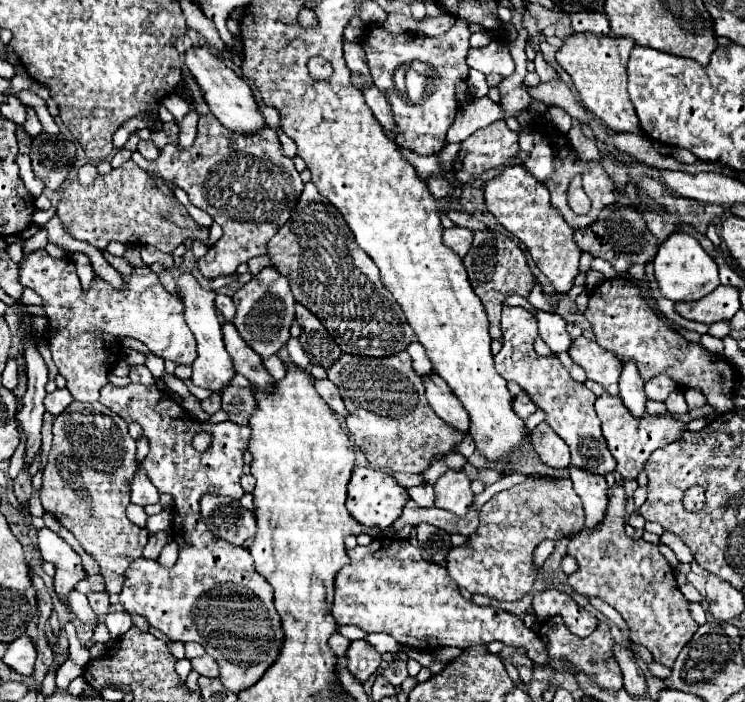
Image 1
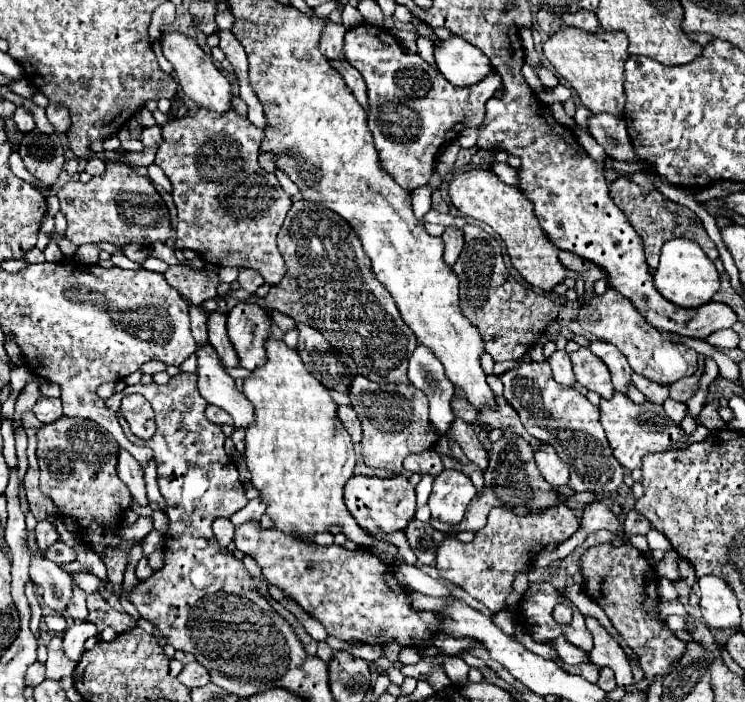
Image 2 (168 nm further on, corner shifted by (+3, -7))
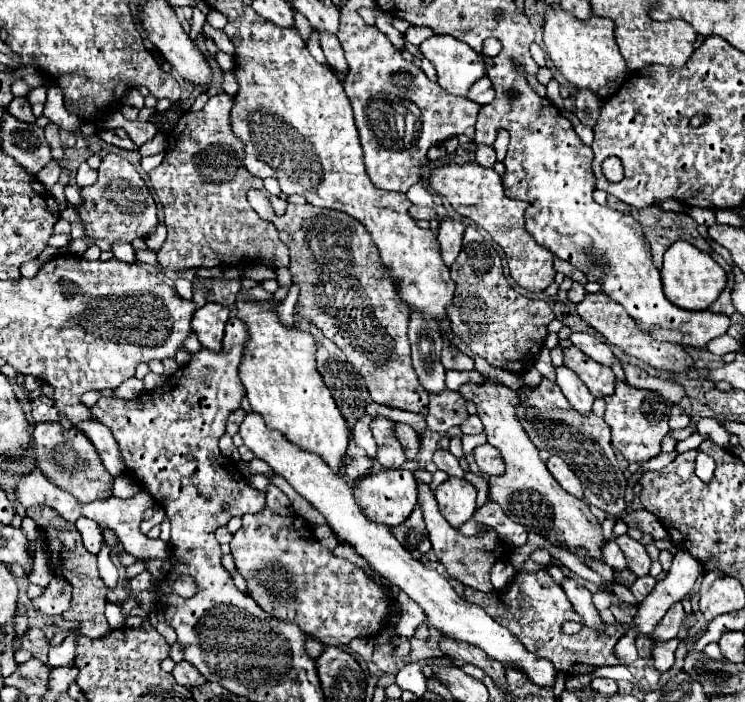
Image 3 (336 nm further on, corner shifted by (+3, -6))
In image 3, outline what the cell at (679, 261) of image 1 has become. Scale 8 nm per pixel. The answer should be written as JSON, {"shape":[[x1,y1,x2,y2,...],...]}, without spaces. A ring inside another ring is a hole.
{"shape":[[683,240,671,244,669,250,665,252,661,274,663,274,661,282,663,282,665,296,675,306,685,308,685,310,707,310,717,300,717,296,721,294,727,282,725,270,709,254,697,250,693,244,683,242]]}

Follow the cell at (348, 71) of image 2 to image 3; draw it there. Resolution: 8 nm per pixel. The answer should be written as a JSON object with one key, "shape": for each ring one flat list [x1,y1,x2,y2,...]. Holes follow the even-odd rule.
{"shape":[[321,34,321,48,323,48,323,54,327,58,327,64,335,70,335,74,347,76,349,74,349,64,343,56,343,48,341,48,339,40,335,36,323,36]]}

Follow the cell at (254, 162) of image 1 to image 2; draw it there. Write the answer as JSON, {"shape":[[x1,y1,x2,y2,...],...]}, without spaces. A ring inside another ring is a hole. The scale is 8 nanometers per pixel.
{"shape":[[201,107,195,117,183,117,165,123,161,127,161,133,163,145,157,151,155,163,163,169,173,185,171,197,179,215,175,229,177,251,191,249,205,263,219,267,231,265,255,269,269,285,277,285,285,275,285,261,275,245,275,237,291,207,291,199,277,185,275,175,263,171,257,161,263,131,257,129,247,117,237,115,233,109,227,113,211,113,209,109]]}

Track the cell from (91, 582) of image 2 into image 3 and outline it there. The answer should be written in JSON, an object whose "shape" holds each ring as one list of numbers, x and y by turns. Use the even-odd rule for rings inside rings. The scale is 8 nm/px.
{"shape":[[105,602,105,618,109,622,111,628,121,628,123,626,123,618,121,618,121,608,113,602]]}

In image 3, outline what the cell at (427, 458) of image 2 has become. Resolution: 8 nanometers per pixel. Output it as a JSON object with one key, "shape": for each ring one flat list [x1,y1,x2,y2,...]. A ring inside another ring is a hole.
{"shape":[[399,424,399,426,395,426,395,430,397,430,397,438,405,450,407,460,415,460,417,454,421,452,421,440,419,440,417,432,409,424]]}

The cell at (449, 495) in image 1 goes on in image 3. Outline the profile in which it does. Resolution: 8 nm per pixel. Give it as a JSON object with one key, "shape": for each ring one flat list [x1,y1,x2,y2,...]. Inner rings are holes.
{"shape":[[449,476,435,490,439,510,453,528,459,528,473,516,477,508,475,496,477,496,475,486,465,478,455,478,455,476]]}

